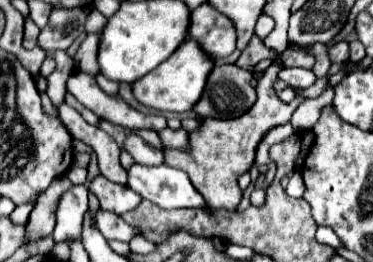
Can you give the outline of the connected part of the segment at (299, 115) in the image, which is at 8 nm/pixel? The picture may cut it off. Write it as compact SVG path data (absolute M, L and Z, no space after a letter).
M328 88L316 98L305 100L293 113L291 124L295 132L313 128L319 120L320 108L332 102L334 89Z

